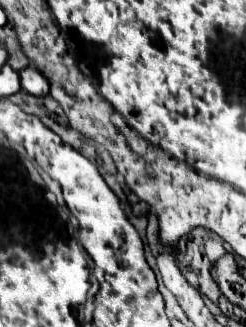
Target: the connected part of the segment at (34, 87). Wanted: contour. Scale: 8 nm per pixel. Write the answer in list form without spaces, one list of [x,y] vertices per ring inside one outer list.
[[[33,66],[21,70],[19,76],[21,76],[21,88],[25,92],[29,92],[33,96],[47,96],[49,94],[49,82],[47,82],[47,78],[39,70],[35,70]]]

